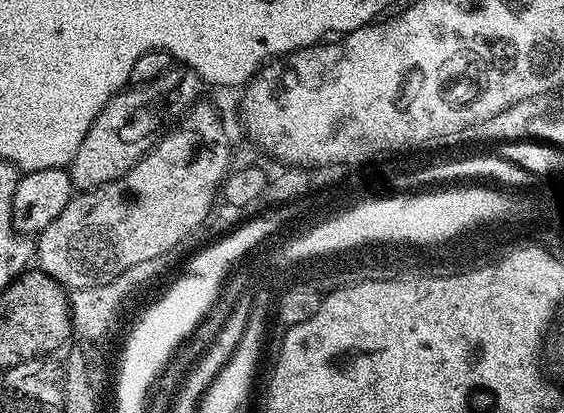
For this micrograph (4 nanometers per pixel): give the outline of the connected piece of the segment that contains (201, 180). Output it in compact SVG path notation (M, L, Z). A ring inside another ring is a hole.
M201 100L188 107L187 113L180 119L182 122L174 130L166 129L158 137L157 141L153 143L153 149L148 154L144 154L139 160L139 164L135 164L135 168L131 168L122 178L111 180L94 190L78 193L69 199L67 208L63 208L63 212L59 212L59 216L55 216L55 220L51 220L49 227L46 230L42 230L36 239L35 258L39 263L39 269L44 274L49 274L58 284L68 288L70 291L107 285L108 282L115 281L121 273L127 271L127 268L134 267L135 264L140 264L152 258L160 259L162 257L161 254L175 249L193 229L196 228L197 230L202 225L202 222L208 216L209 210L218 201L219 191L222 189L221 170L225 170L225 138L221 138L221 126L217 126L217 118L213 118L213 114L209 114L209 110L205 110L206 106L207 104L204 100Z

